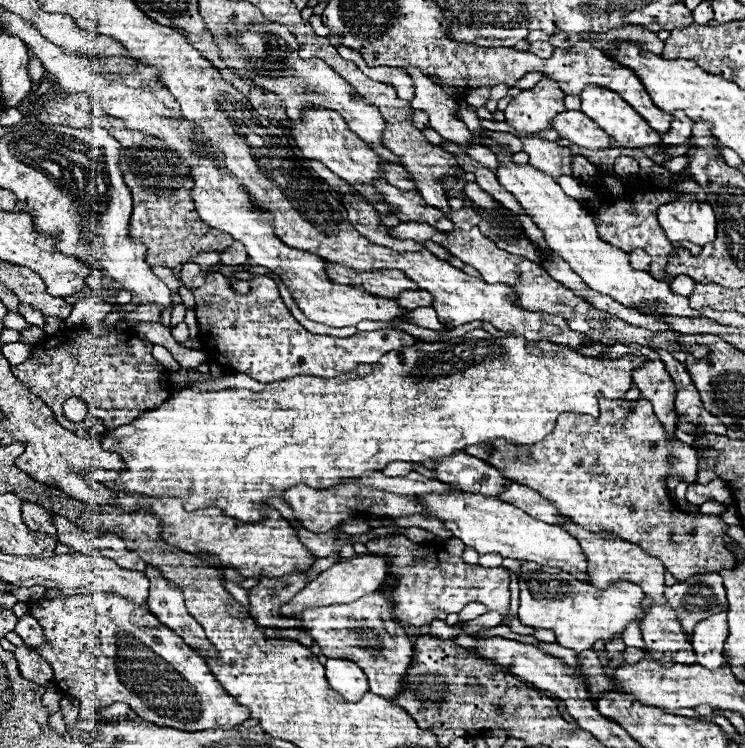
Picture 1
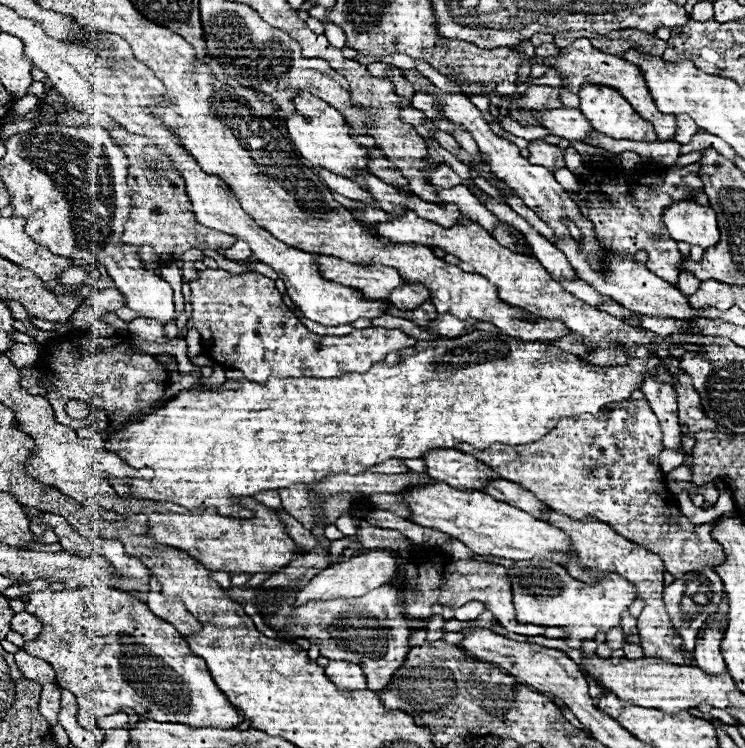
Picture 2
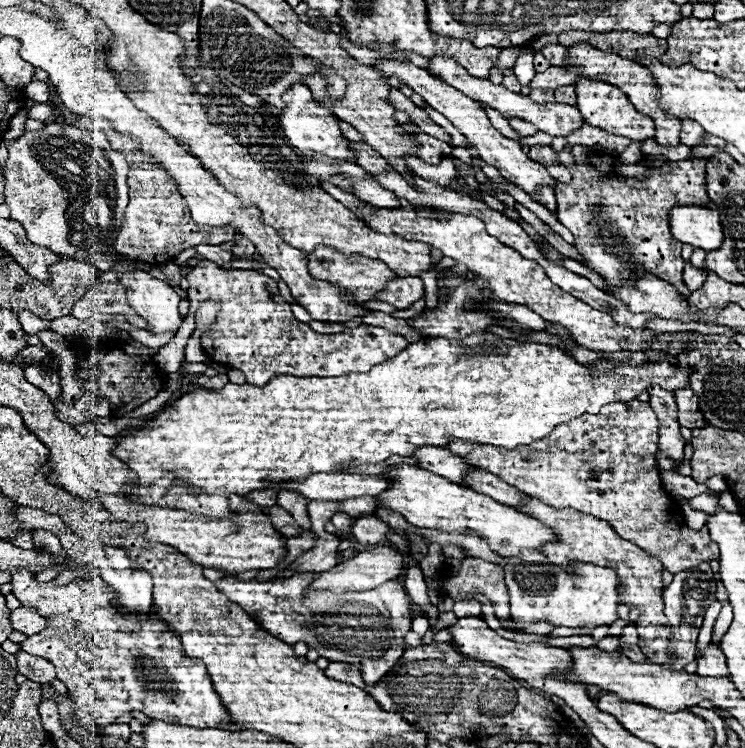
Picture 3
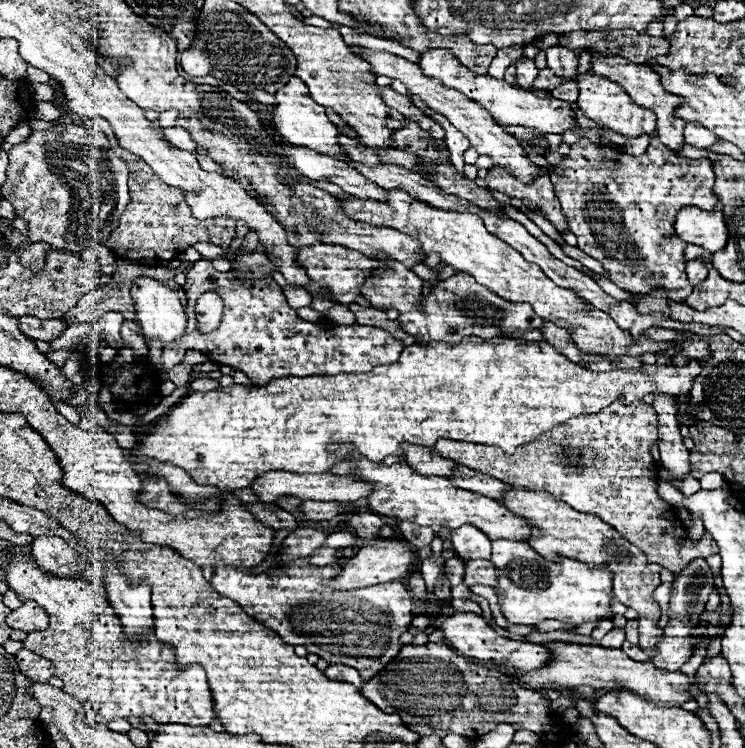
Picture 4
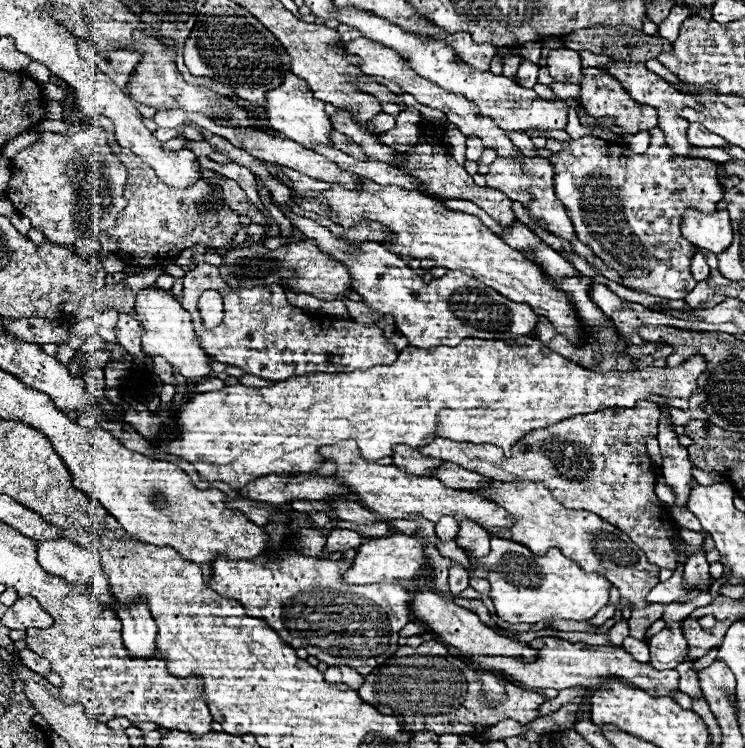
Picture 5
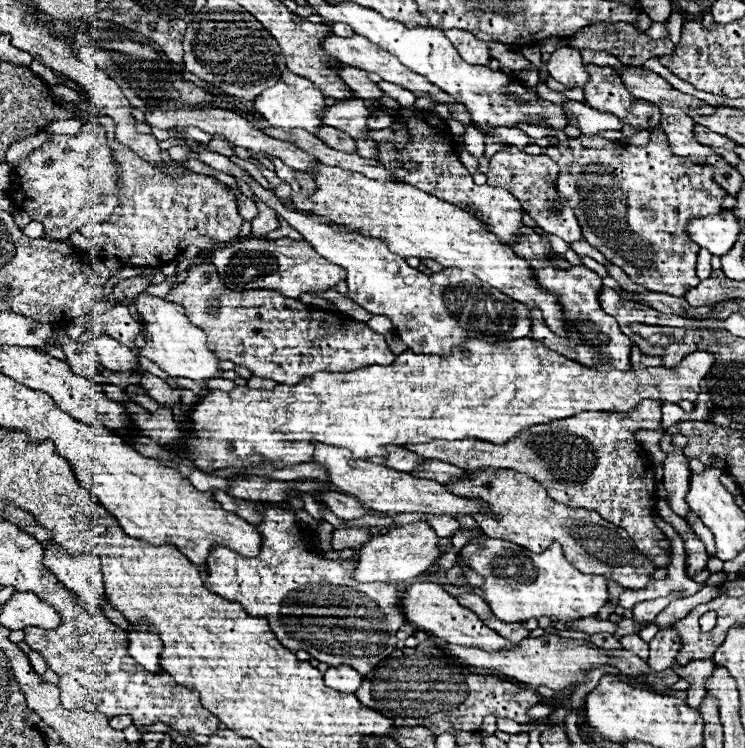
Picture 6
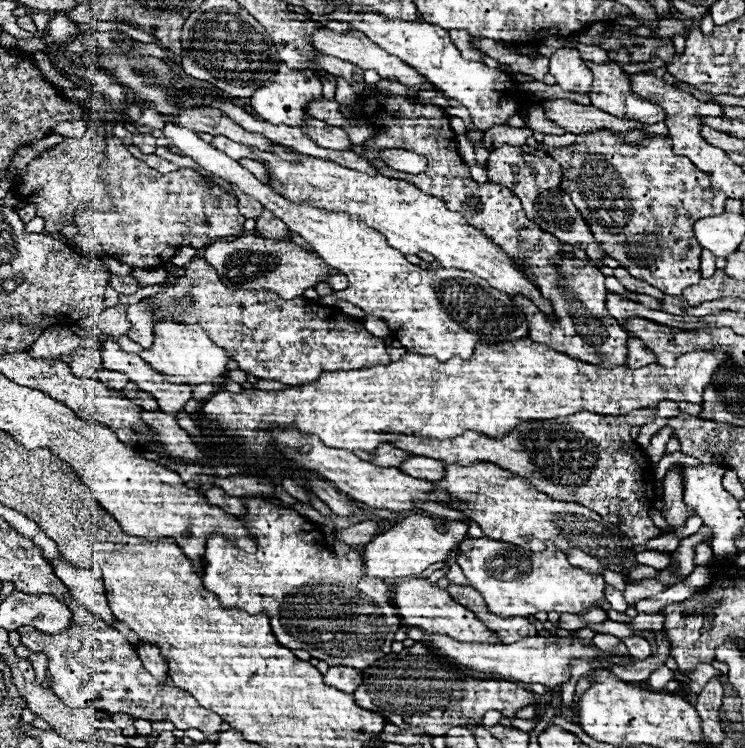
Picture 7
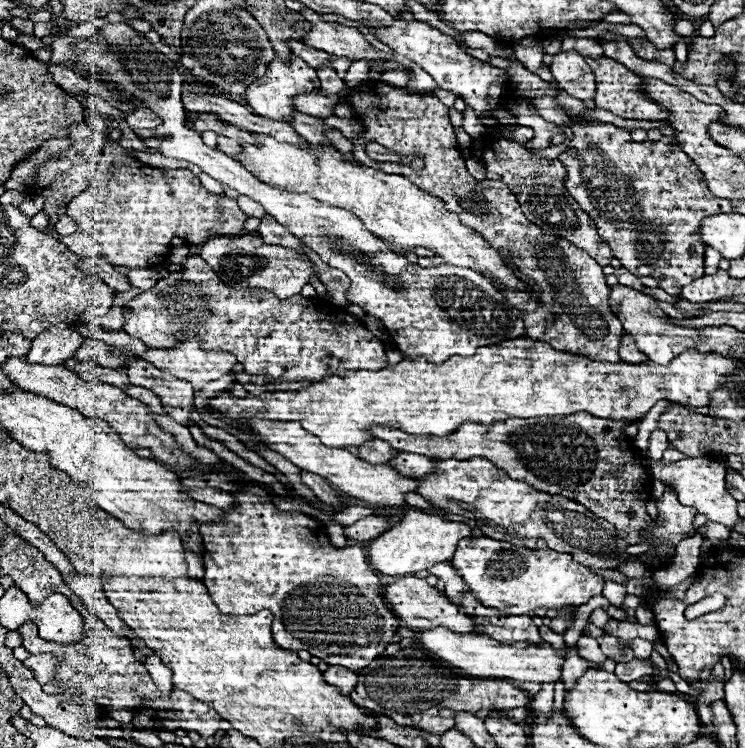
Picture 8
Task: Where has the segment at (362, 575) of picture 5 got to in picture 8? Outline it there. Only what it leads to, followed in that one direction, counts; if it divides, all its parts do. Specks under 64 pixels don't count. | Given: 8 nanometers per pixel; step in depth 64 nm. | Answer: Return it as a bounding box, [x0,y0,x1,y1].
[368,510,472,576]

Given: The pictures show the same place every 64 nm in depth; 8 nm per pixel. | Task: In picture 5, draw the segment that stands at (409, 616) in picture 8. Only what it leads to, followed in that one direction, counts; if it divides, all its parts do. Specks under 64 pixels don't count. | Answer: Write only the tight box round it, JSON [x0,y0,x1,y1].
[412,590,536,662]

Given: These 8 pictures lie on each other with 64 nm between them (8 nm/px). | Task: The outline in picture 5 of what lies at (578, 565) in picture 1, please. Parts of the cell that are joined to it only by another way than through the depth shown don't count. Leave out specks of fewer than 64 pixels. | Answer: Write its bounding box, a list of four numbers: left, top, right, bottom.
[320,440,514,532]

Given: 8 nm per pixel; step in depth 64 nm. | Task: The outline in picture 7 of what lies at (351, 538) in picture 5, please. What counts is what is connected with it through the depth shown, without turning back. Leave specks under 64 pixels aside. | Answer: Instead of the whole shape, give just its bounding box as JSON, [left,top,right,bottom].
[336,522,378,548]

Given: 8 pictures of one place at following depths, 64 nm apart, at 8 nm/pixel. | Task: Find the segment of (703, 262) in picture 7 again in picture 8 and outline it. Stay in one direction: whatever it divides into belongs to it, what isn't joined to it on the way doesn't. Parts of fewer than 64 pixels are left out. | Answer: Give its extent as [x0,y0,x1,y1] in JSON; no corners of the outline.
[704,248,722,274]

